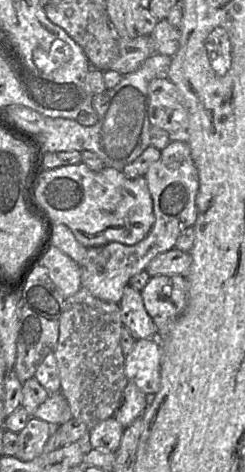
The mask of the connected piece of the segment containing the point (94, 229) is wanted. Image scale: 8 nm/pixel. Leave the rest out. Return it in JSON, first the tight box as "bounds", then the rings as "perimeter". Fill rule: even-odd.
{"bounds":[32,163,155,247],"perimeter":[[[83,163],[40,169],[32,184],[32,195],[38,208],[44,211],[53,224],[64,224],[85,247],[103,246],[111,242],[135,245],[151,230],[155,215],[152,197],[144,177],[128,178],[122,171],[104,168],[96,172]]]}

